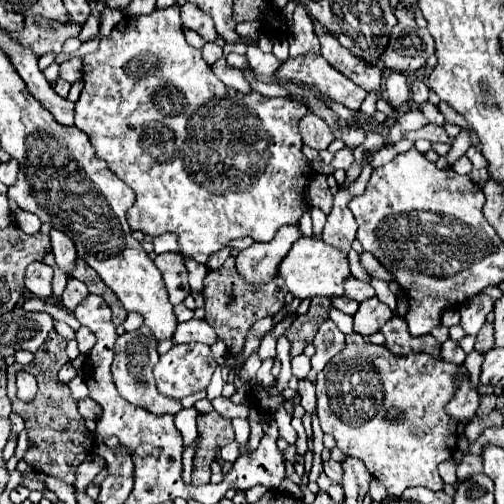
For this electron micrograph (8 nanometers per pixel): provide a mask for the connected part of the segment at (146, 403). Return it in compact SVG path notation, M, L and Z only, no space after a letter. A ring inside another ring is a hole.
M142 325L138 331L120 335L116 339L116 347L114 347L114 353L116 353L114 363L112 363L114 383L118 387L118 393L124 399L128 399L130 403L134 403L134 405L138 405L138 407L142 407L154 415L176 415L182 409L182 403L158 393L156 383L154 383L152 369L158 363L156 345L158 345L158 341L154 339L154 335L150 333L150 329L146 325Z

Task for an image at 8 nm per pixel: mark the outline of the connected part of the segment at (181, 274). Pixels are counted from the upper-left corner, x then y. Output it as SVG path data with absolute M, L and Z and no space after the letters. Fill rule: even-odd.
M162 253L162 255L156 255L154 263L164 277L164 283L166 283L168 295L170 295L170 303L172 305L182 303L190 295L188 269L184 265L184 257L180 253Z

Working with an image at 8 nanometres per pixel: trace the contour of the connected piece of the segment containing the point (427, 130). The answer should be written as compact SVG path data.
M428 123L422 131L410 131L410 133L406 133L404 137L406 137L406 139L412 139L412 141L428 139L430 143L434 143L434 141L448 143L448 145L454 143L454 137L448 137L448 133L444 131L444 127L438 127L438 125L434 125L434 123Z

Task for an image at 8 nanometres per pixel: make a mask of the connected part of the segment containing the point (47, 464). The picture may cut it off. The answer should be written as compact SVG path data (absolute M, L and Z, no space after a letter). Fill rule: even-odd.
M52 331L46 339L46 343L34 353L34 359L28 365L10 365L8 367L8 397L12 399L12 407L16 413L22 415L26 423L26 431L30 435L30 447L24 455L24 461L52 477L62 479L64 483L72 485L74 483L74 473L78 465L92 453L94 449L94 437L86 429L82 415L78 413L76 401L70 395L70 389L58 379L58 371L64 363L70 359L66 357L66 339ZM18 371L28 371L36 377L38 381L38 393L34 395L32 401L22 401L16 397L16 373Z

